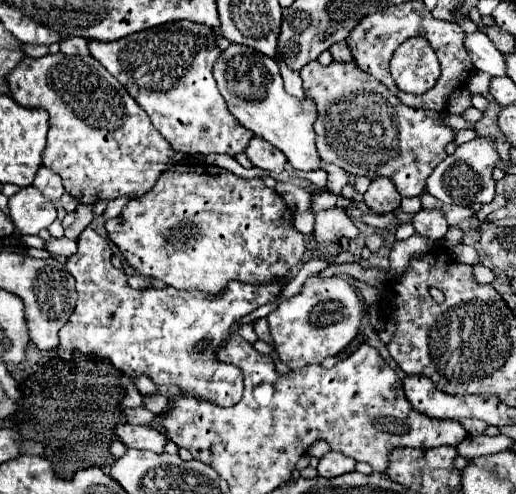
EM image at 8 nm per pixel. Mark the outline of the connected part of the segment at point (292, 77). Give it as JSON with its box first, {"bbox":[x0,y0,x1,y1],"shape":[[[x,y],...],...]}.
{"bbox":[280,63,304,97],"shape":[[[280,63],[280,71],[282,71],[282,79],[284,79],[284,87],[286,91],[290,91],[290,95],[296,97],[304,97],[304,89],[302,89],[302,79],[296,71],[290,71],[290,67],[286,67],[286,63]]]}

